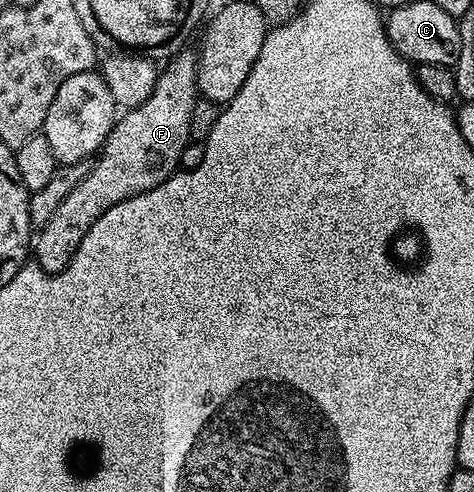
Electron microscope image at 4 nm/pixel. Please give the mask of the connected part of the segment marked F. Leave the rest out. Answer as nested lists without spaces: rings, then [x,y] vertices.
[[[179,53],[173,56],[167,62],[170,64],[166,68],[164,66],[161,68],[148,101],[144,101],[138,107],[129,108],[125,113],[117,116],[114,128],[102,142],[102,149],[93,160],[90,173],[84,177],[84,181],[80,181],[80,185],[76,185],[76,189],[72,189],[72,193],[68,193],[68,197],[64,197],[64,201],[60,201],[60,206],[56,208],[56,213],[52,213],[48,225],[41,227],[33,236],[32,259],[39,267],[51,273],[62,271],[68,265],[68,261],[72,261],[80,241],[86,236],[87,229],[100,216],[108,213],[112,205],[128,197],[136,197],[148,189],[156,189],[156,185],[163,183],[181,164],[186,144],[192,139],[190,122],[194,119],[194,98],[197,100],[200,95],[195,56],[186,54]]]

